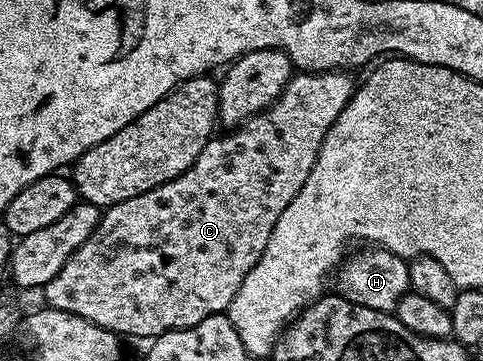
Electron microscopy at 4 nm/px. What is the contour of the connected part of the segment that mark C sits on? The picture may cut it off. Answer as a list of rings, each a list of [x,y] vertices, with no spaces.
[[[343,70],[296,73],[287,81],[287,87],[283,89],[283,94],[272,106],[265,108],[260,114],[255,114],[242,126],[223,132],[227,134],[221,135],[222,133],[220,133],[218,136],[212,136],[205,144],[201,156],[197,156],[195,163],[185,172],[181,172],[181,176],[177,176],[149,192],[141,192],[141,196],[133,196],[129,200],[121,200],[121,204],[106,207],[100,213],[97,228],[93,228],[89,240],[85,240],[85,244],[81,244],[81,248],[77,248],[77,252],[73,252],[73,256],[69,256],[69,260],[63,265],[61,272],[57,272],[57,276],[53,276],[53,280],[49,280],[49,284],[42,287],[41,294],[47,297],[46,305],[52,310],[64,310],[70,314],[81,316],[101,328],[112,330],[114,334],[120,336],[132,334],[133,337],[144,338],[144,340],[156,338],[170,330],[180,330],[189,328],[193,324],[201,324],[201,320],[205,320],[209,316],[224,313],[231,305],[233,296],[237,296],[237,288],[241,288],[241,280],[245,280],[245,276],[249,276],[249,272],[257,264],[261,252],[265,252],[265,244],[269,244],[273,224],[277,224],[281,212],[285,212],[285,208],[289,208],[289,200],[293,200],[293,196],[297,196],[297,192],[301,192],[305,180],[309,180],[309,172],[313,172],[315,161],[319,150],[323,147],[323,141],[329,128],[335,123],[337,116],[341,116],[341,112],[349,104],[351,97],[355,95],[356,79],[351,79],[347,74],[350,73]]]

